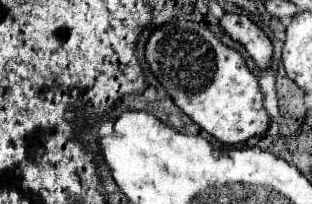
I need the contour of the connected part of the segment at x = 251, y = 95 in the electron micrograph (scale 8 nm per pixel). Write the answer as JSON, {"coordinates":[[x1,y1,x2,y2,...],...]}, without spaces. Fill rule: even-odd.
{"coordinates":[[168,21,154,27,144,57,174,105,224,145,236,145,268,131,270,113,262,105,262,89,246,57,224,45,204,23]]}

